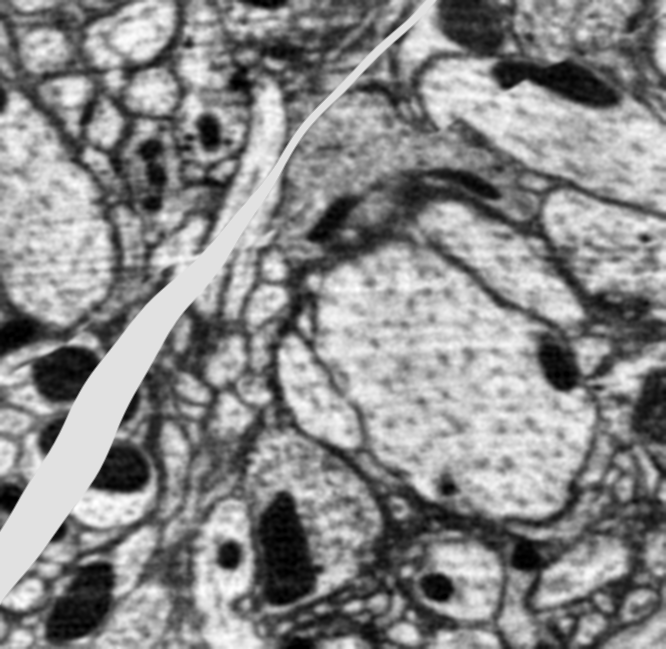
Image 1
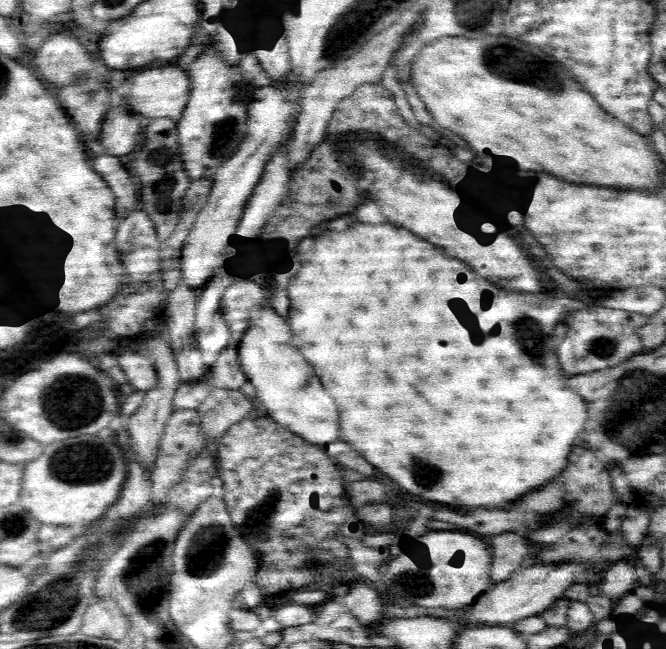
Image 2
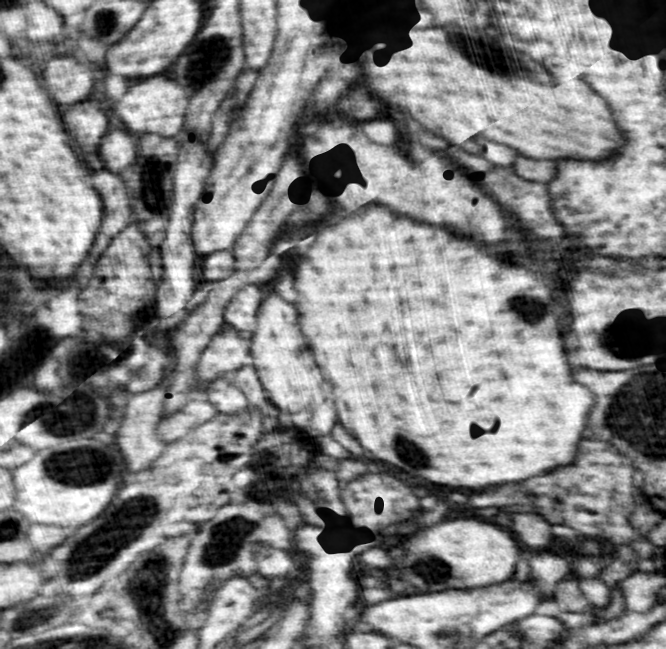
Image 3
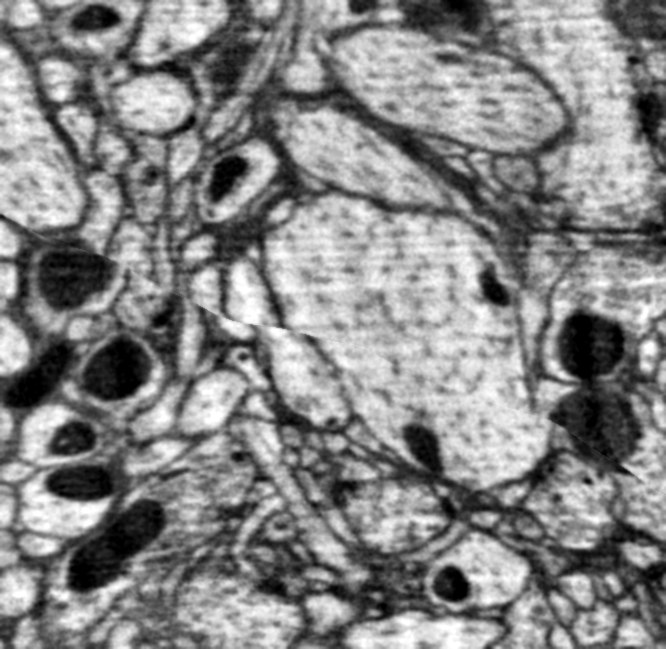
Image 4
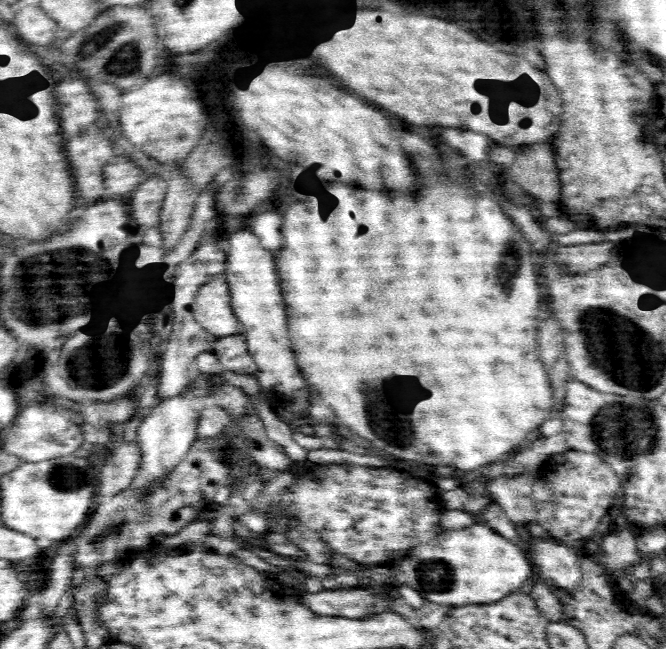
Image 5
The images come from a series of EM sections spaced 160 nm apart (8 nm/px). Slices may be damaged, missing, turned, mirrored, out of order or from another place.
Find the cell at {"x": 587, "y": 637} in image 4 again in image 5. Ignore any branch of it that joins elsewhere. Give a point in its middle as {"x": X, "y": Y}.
{"x": 596, "y": 607}

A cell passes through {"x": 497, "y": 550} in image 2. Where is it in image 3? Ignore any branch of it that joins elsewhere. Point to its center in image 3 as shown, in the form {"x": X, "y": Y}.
{"x": 534, "y": 531}

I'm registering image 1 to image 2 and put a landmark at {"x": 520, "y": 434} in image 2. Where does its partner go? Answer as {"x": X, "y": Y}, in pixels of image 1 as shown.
{"x": 536, "y": 433}

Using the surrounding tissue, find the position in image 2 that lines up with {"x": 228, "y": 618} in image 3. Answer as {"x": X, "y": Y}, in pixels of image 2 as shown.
{"x": 222, "y": 633}

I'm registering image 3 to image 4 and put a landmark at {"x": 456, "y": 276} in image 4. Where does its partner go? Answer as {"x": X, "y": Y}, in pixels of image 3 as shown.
{"x": 474, "y": 282}

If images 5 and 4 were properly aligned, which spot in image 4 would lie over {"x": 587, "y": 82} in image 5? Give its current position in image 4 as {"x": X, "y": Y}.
{"x": 574, "y": 81}

